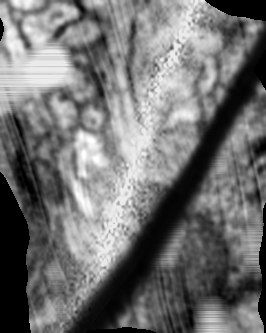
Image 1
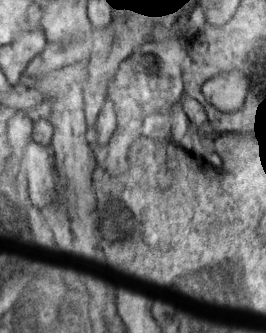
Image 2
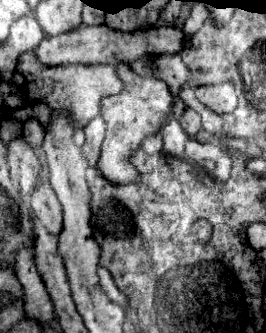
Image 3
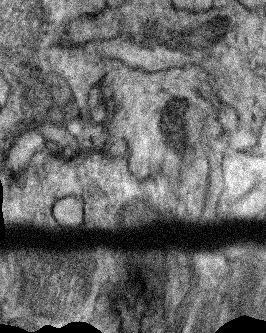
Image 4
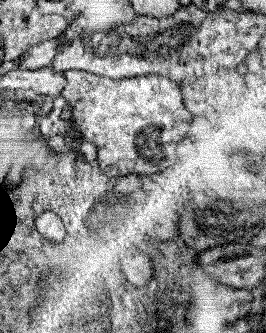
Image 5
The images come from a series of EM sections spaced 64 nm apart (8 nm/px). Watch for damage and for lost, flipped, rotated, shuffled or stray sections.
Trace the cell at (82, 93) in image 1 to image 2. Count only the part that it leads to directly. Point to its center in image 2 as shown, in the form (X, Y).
(22, 99)

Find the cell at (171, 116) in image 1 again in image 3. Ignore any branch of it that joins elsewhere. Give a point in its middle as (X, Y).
(152, 145)

